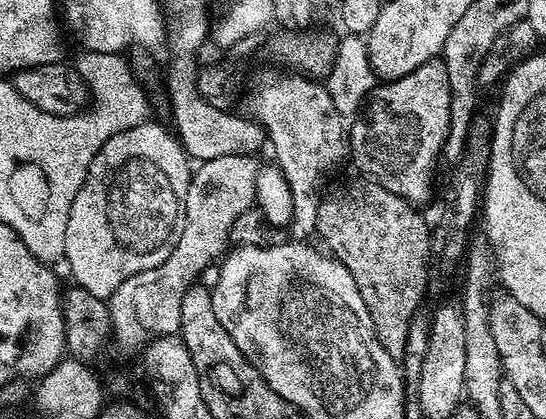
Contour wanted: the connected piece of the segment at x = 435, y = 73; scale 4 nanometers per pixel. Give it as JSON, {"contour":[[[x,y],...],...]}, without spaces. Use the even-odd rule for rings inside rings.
{"contour":[[[437,58],[427,60],[422,66],[418,66],[418,70],[414,70],[410,74],[406,74],[397,80],[389,80],[381,83],[373,88],[371,96],[364,101],[358,115],[350,124],[350,156],[356,159],[356,164],[361,168],[365,177],[377,180],[382,186],[386,186],[386,190],[390,190],[394,194],[398,194],[398,198],[407,200],[413,206],[421,206],[432,196],[432,175],[436,172],[436,159],[441,159],[444,144],[448,141],[448,127],[450,126],[450,78],[446,74],[446,66],[443,59]]]}

